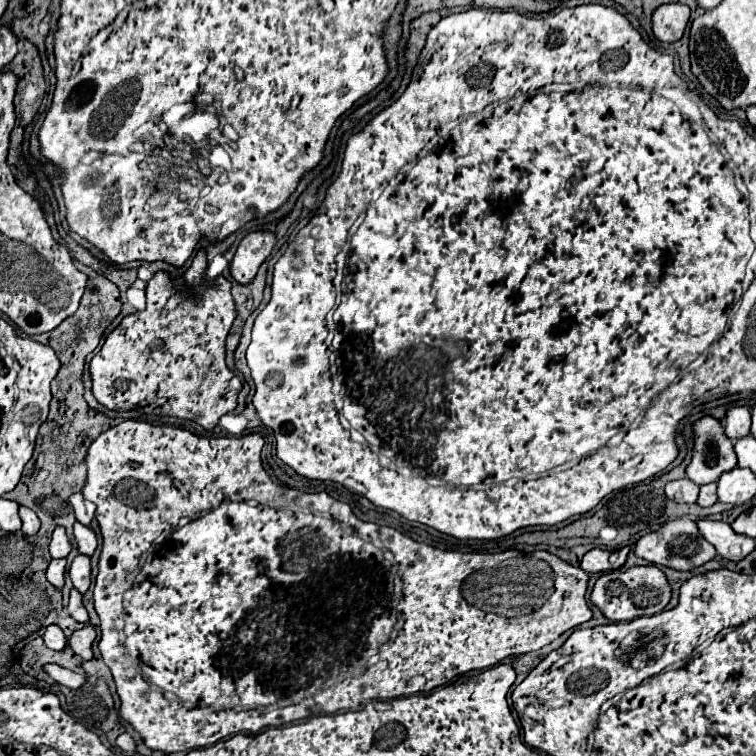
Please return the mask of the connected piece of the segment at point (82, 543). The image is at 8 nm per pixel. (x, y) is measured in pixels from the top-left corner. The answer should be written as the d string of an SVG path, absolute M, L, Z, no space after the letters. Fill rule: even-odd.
M75 524L75 538L77 538L77 546L79 546L79 552L85 554L85 556L93 556L95 548L97 548L97 536L93 530L89 530L87 526L83 524Z

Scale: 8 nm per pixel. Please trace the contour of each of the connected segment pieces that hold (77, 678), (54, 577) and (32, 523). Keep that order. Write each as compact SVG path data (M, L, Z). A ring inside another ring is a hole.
M47 664L47 666L45 666L45 672L47 672L57 684L67 686L67 688L71 688L71 690L77 690L77 688L81 688L81 686L85 684L85 676L83 676L83 674L77 674L77 672L73 672L73 670L61 668L61 666L57 666L57 664Z
M51 560L49 568L47 568L47 580L53 586L63 588L63 584L65 584L65 568L67 568L67 560Z
M21 506L21 508L19 508L19 516L21 516L21 520L23 520L23 528L21 528L21 530L23 530L27 536L33 536L33 534L39 532L41 522L39 522L37 514L35 514L31 508Z

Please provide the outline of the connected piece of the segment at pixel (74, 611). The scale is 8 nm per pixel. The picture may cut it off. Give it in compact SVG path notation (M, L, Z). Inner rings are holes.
M75 588L71 590L71 600L69 600L67 610L69 610L69 614L71 614L77 622L89 624L89 614L87 614L87 610L85 610L85 606L83 606L83 596L81 596L79 592L75 592Z

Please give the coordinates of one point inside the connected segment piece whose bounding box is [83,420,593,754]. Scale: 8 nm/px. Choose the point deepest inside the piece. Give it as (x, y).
(228, 613)

